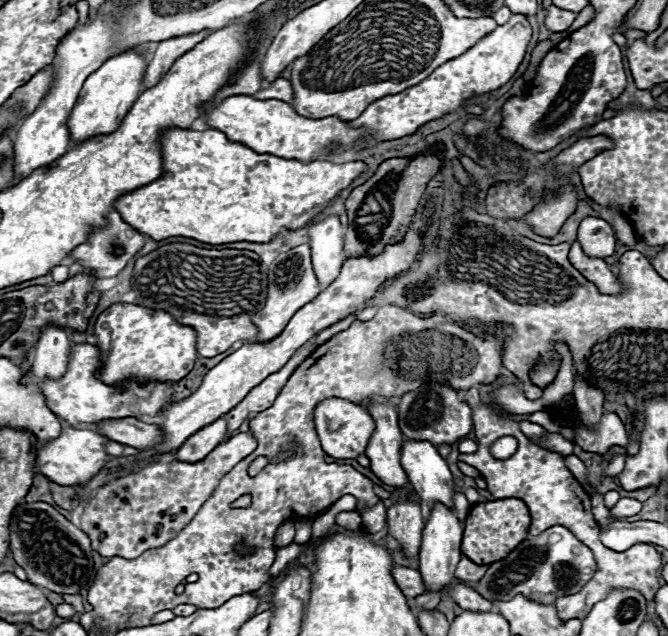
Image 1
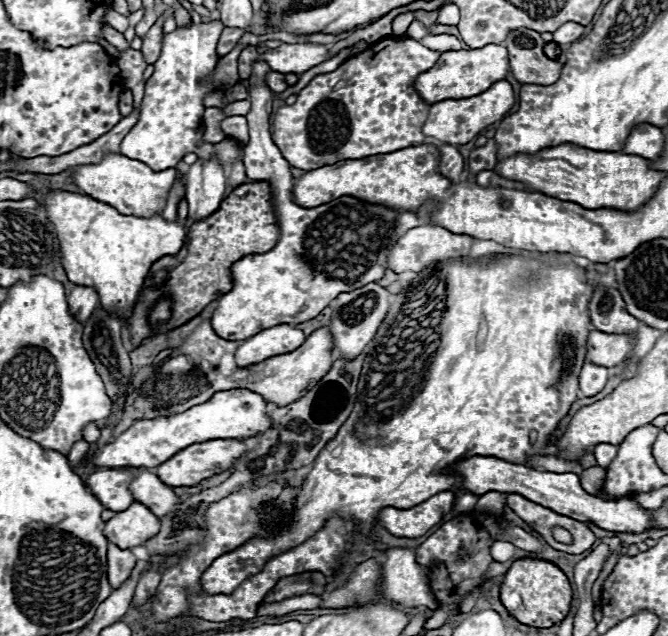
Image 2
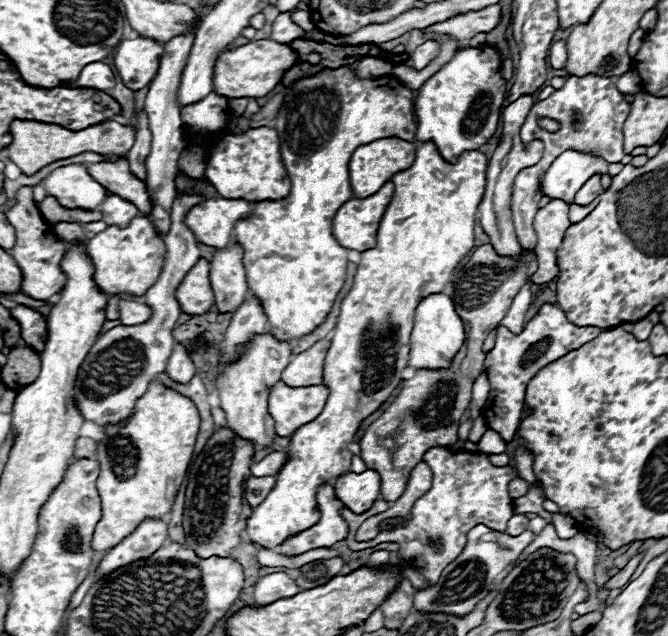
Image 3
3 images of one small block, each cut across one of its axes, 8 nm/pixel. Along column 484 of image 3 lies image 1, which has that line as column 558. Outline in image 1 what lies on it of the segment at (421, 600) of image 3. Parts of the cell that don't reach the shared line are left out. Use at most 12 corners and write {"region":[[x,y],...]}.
{"region":[[564,526],[528,536],[476,584],[554,604],[596,562]]}

